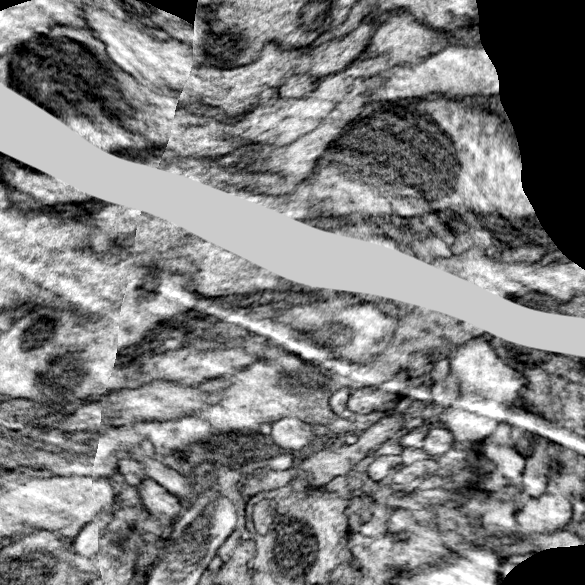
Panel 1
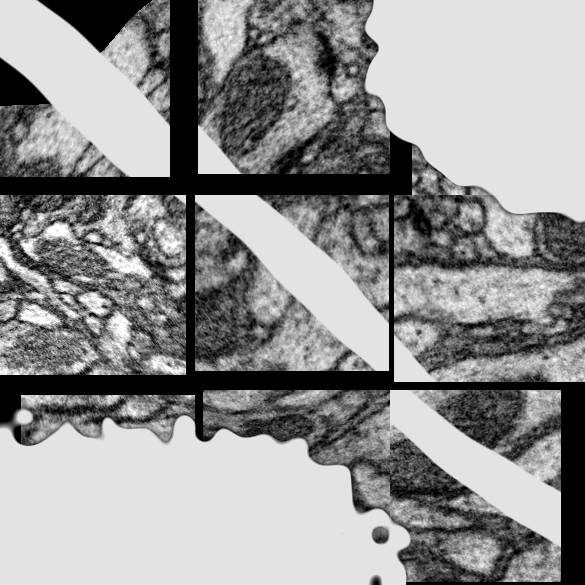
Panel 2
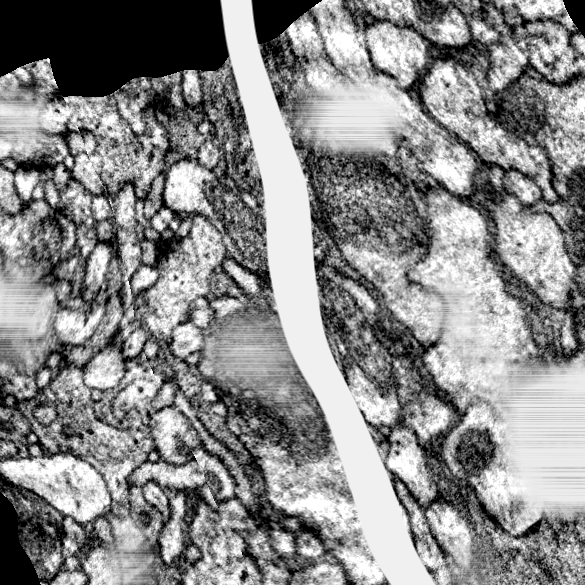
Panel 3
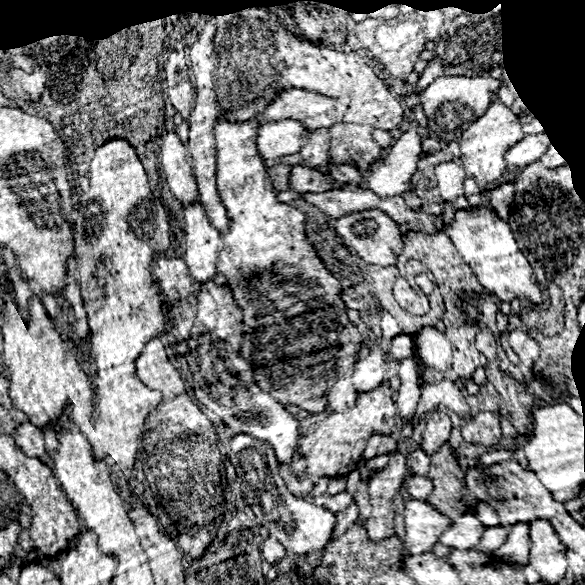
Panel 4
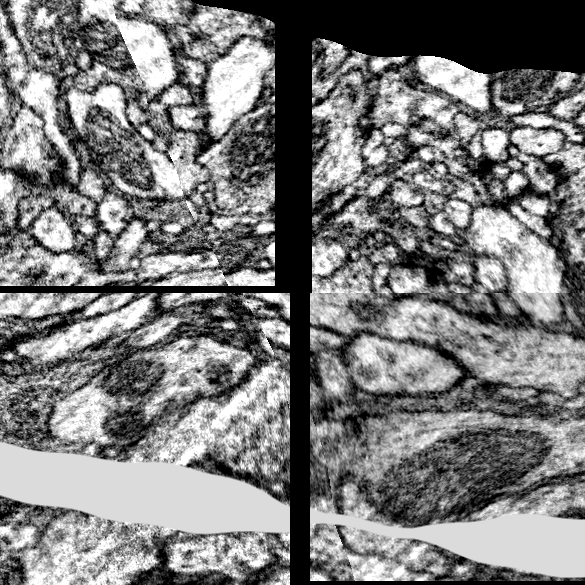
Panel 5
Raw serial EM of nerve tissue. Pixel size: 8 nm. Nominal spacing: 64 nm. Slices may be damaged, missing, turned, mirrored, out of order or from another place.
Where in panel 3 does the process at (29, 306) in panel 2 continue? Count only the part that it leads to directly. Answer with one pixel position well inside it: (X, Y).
(327, 579)

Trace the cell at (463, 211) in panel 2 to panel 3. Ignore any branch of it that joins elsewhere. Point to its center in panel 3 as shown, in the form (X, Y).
(153, 203)

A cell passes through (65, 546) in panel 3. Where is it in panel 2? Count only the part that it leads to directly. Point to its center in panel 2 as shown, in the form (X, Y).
(165, 44)

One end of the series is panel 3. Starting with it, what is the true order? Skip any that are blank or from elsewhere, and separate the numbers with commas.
3, 4, 1, 5, 2

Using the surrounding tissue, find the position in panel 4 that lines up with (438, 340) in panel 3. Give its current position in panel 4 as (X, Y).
(149, 342)

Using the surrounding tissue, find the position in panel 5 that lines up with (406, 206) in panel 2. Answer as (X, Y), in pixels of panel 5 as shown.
(419, 257)

